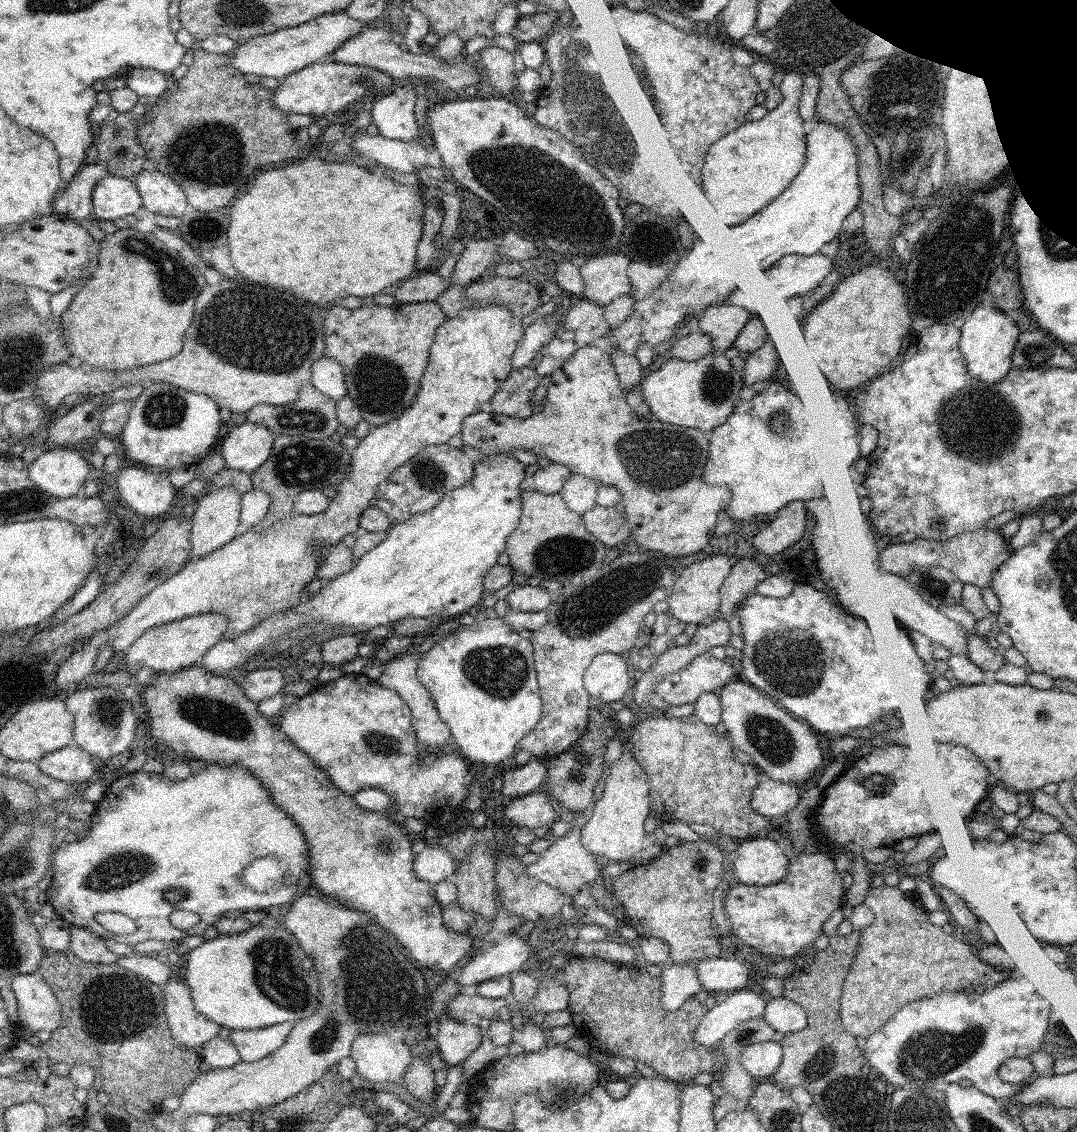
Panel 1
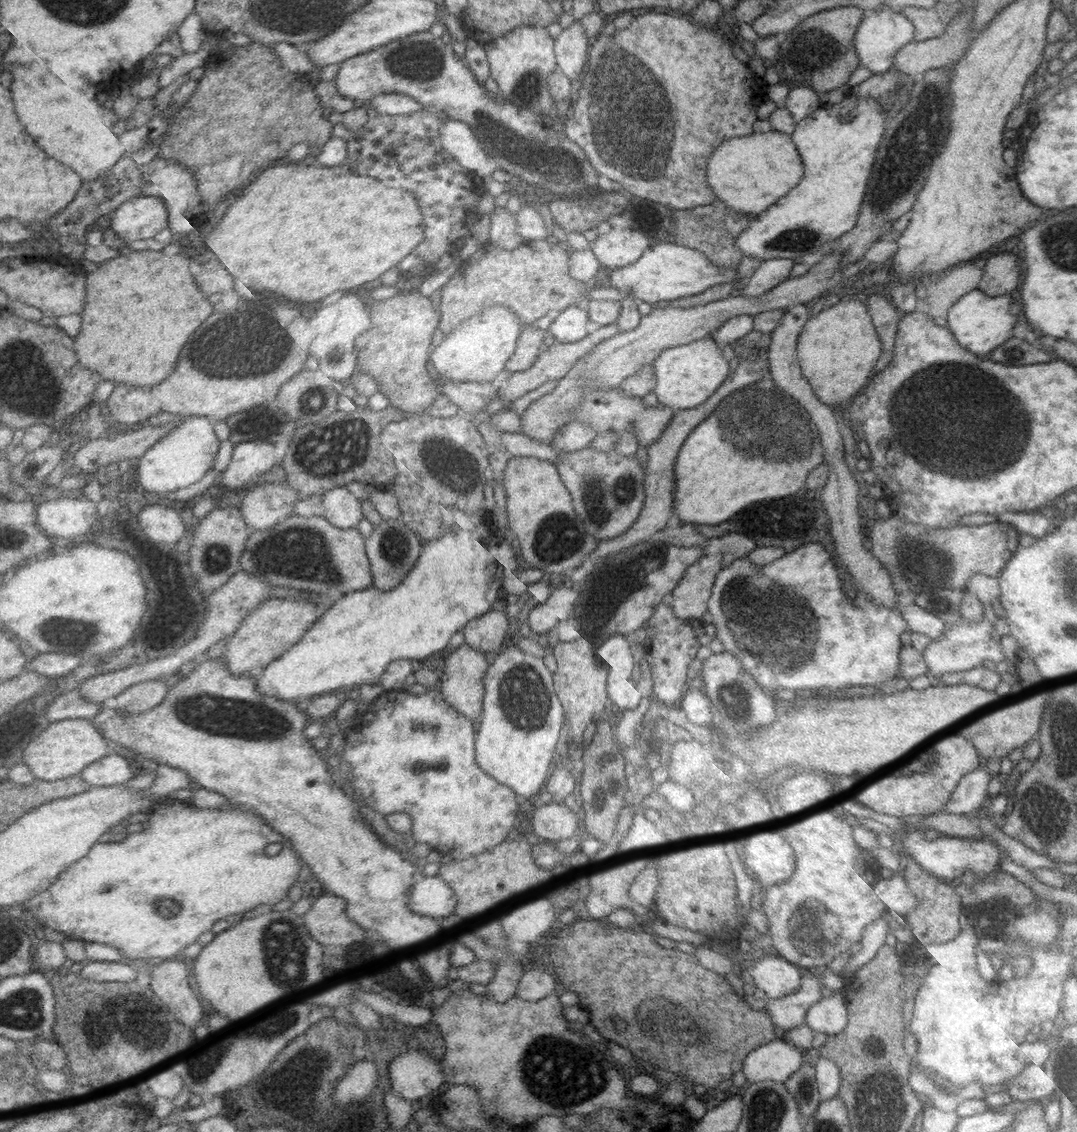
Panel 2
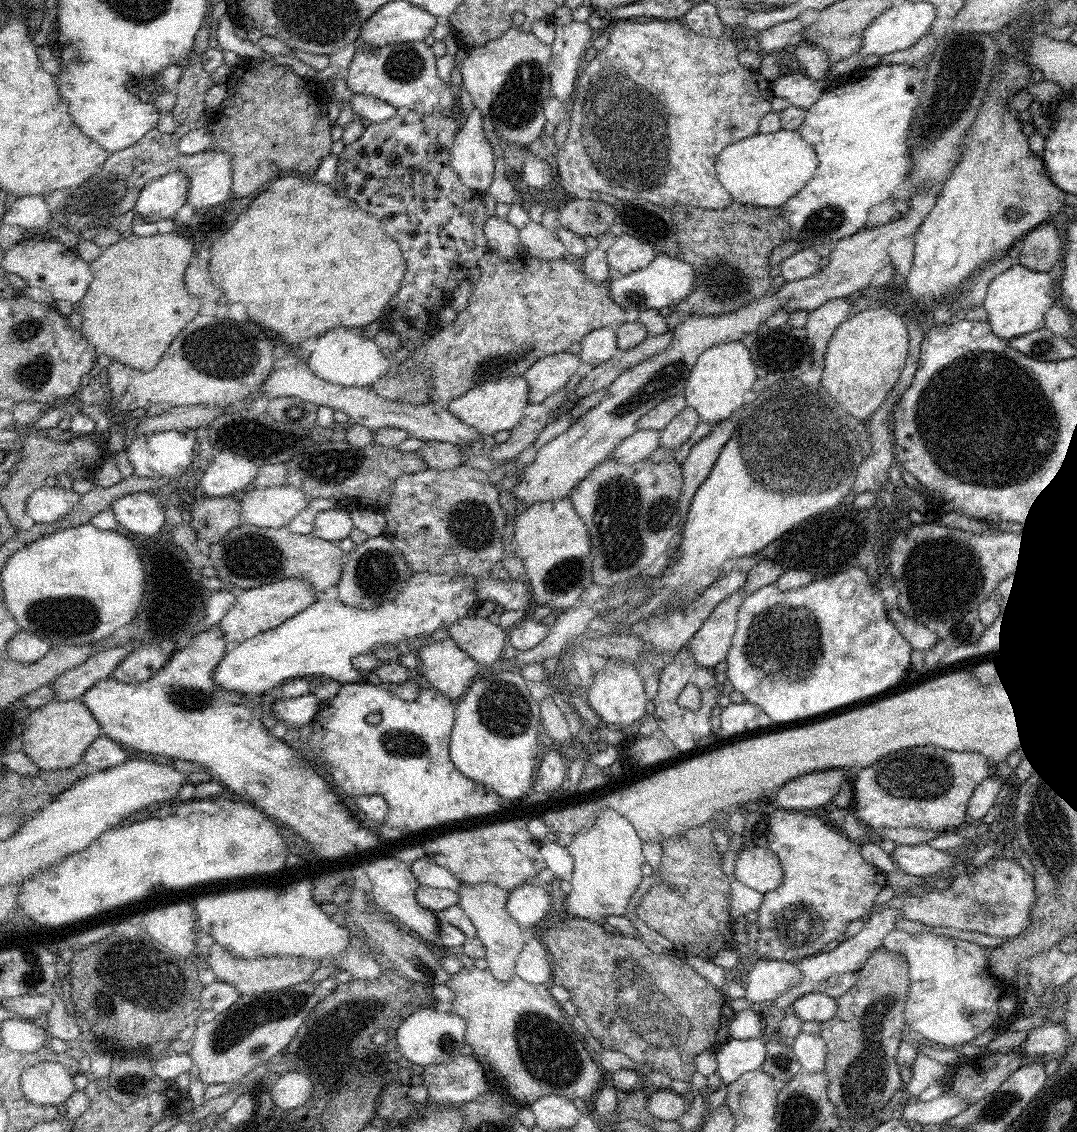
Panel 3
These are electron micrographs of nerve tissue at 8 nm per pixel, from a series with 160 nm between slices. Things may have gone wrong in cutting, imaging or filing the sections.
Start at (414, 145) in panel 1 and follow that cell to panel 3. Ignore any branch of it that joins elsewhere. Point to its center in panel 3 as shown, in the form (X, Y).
(474, 157)

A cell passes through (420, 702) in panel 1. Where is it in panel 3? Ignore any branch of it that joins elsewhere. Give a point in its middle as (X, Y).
(447, 669)

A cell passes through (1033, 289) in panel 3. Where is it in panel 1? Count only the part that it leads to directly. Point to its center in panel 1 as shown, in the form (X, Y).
(987, 338)

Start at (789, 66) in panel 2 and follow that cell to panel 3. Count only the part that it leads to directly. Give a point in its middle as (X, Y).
(840, 27)

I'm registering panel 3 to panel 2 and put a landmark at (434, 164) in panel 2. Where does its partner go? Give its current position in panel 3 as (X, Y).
(422, 183)

